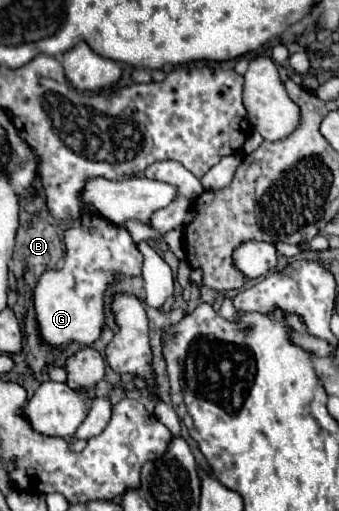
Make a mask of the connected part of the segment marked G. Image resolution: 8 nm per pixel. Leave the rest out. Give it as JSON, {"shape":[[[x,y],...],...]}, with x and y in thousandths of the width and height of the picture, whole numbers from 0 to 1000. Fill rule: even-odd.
{"shape":[[[245,417],[239,440],[192,448],[192,483],[186,523],[139,526],[97,569],[109,628],[127,663],[150,675],[192,675],[204,667],[268,675],[310,640],[304,581],[316,562],[351,542],[416,538],[422,499],[369,444],[339,440],[286,417]]]}

